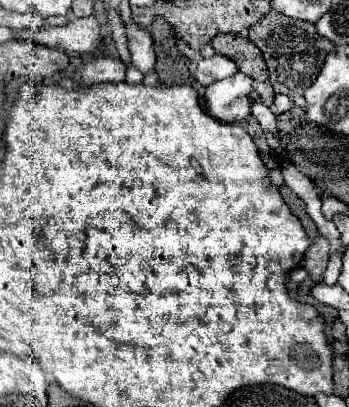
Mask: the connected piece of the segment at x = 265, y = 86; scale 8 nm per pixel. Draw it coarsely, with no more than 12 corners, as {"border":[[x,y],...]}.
{"border":[[219,33],[211,47],[253,79],[253,103],[271,105],[263,55],[249,39]]}

